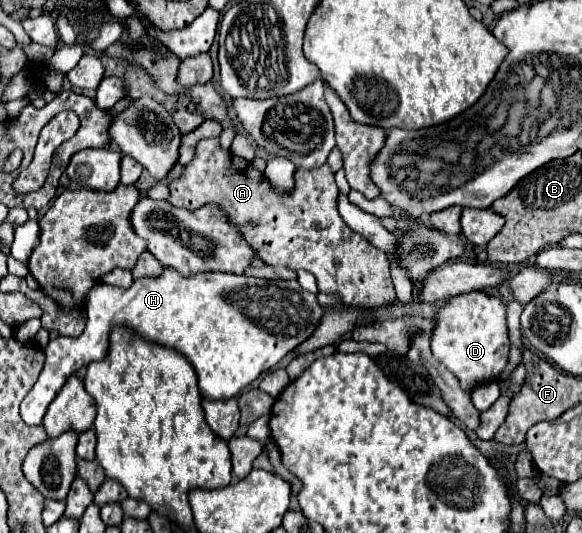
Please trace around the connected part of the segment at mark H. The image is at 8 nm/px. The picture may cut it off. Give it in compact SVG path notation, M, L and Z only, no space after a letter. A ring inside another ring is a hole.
M164 267L158 277L140 277L128 289L102 283L86 297L88 321L84 333L80 337L56 337L44 349L44 367L24 397L20 415L26 425L40 425L66 379L80 367L108 355L114 327L126 327L146 341L182 353L196 369L202 397L218 401L236 397L260 373L304 343L316 329L320 315L322 307L316 295L302 289L298 281L264 281L232 273L182 277L176 269ZM264 305L266 309L262 309Z

